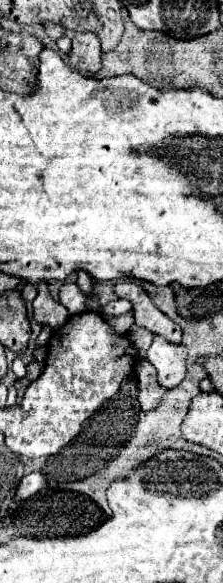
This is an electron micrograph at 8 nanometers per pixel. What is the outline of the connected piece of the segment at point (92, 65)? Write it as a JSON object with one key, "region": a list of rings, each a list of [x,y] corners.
{"region":[[[76,33],[72,39],[72,51],[68,53],[68,63],[86,73],[100,71],[100,41],[94,33]]]}

